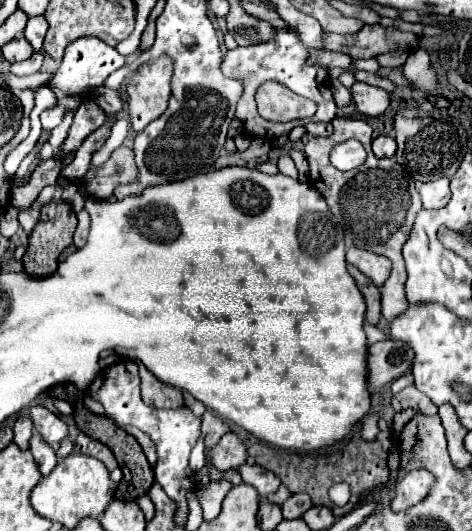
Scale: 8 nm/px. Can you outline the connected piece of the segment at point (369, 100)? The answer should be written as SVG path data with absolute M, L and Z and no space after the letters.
M354 82L350 92L352 102L366 116L382 116L390 106L390 94L384 88L370 86L366 82Z

